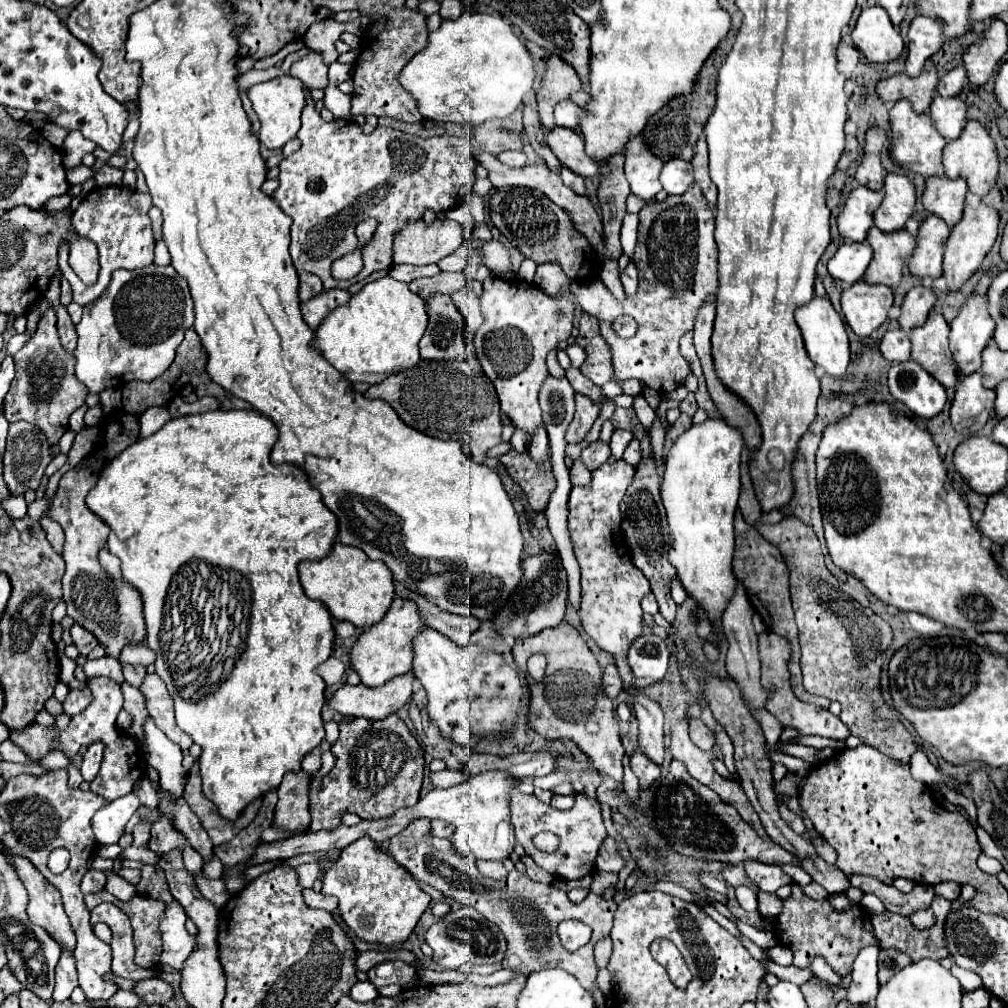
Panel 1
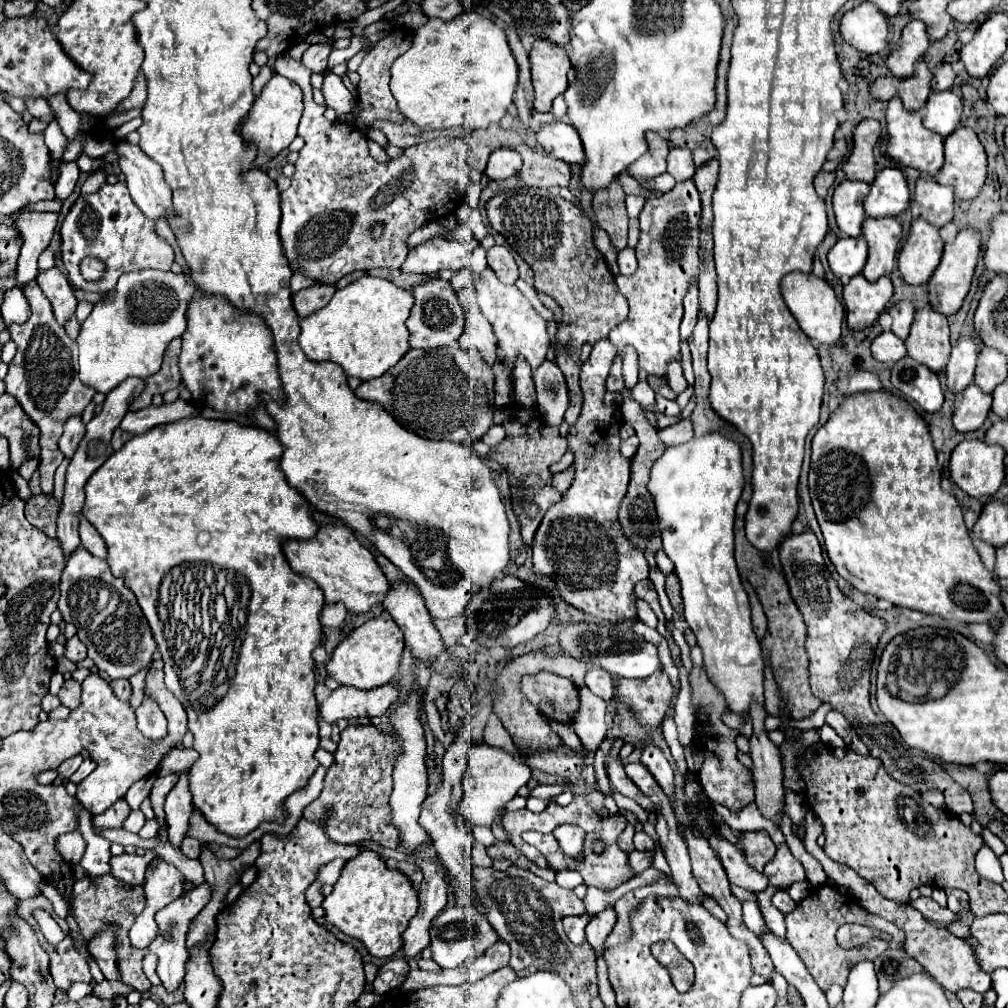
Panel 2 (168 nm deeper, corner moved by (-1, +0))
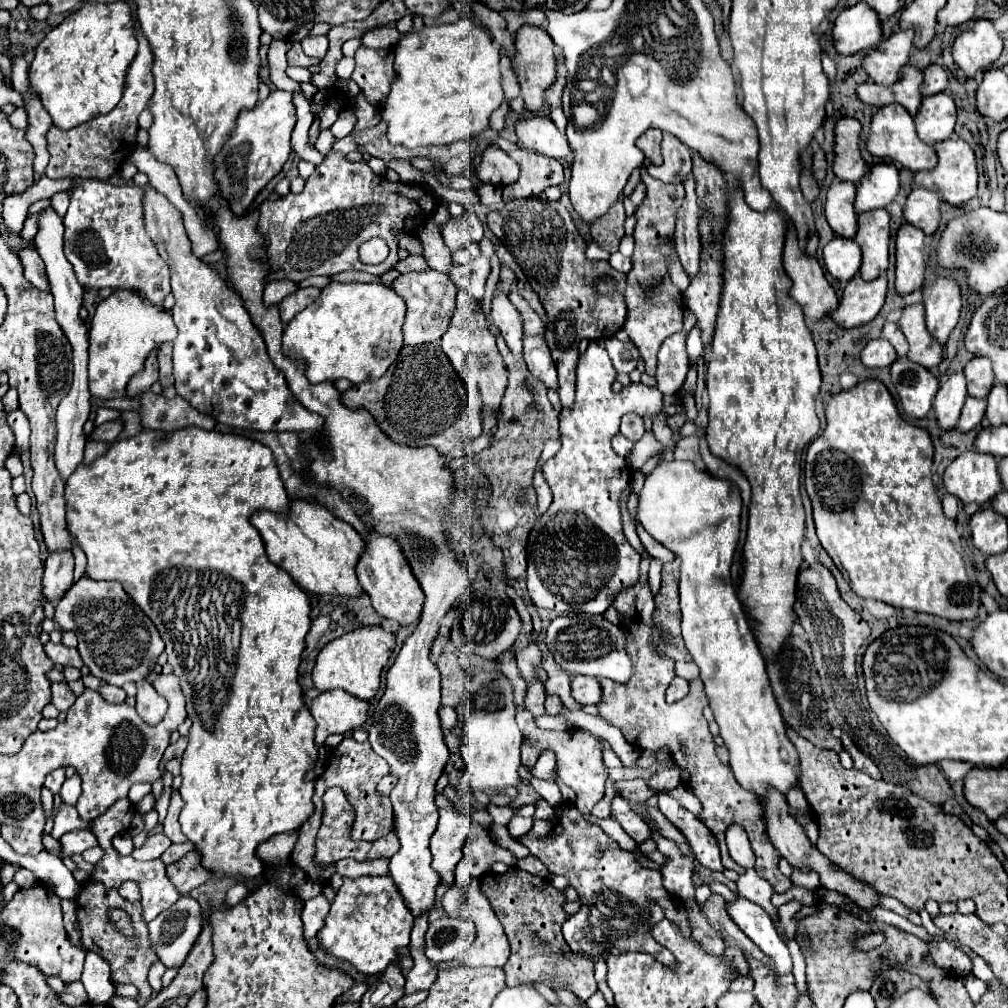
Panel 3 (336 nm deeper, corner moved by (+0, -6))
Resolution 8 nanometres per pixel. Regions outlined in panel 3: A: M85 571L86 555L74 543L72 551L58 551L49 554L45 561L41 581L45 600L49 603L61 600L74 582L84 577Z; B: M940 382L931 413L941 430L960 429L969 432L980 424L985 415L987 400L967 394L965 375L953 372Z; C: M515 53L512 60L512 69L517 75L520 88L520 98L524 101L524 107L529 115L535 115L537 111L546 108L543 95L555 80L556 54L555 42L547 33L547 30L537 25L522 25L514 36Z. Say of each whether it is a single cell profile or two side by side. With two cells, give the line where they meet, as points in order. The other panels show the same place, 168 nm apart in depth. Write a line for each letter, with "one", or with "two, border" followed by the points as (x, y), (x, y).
A: two, border (72, 551), (73, 566), (74, 581)
B: two, border (968, 396), (962, 404), (956, 427)
C: one

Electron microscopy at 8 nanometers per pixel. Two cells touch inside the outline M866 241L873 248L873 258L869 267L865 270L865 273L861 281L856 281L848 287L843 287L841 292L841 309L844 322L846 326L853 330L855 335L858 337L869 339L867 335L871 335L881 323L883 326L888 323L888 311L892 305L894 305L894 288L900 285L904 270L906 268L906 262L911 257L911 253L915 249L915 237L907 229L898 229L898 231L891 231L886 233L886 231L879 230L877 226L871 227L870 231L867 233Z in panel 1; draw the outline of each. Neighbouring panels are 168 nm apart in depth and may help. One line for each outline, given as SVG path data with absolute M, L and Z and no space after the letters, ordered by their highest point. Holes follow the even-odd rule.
M874 226L868 231L866 241L873 248L873 258L862 281L897 288L902 281L906 262L915 249L915 237L907 229L886 233Z
M856 281L841 292L841 309L846 326L858 337L869 339L881 323L888 323L888 311L894 305L894 290L883 284Z

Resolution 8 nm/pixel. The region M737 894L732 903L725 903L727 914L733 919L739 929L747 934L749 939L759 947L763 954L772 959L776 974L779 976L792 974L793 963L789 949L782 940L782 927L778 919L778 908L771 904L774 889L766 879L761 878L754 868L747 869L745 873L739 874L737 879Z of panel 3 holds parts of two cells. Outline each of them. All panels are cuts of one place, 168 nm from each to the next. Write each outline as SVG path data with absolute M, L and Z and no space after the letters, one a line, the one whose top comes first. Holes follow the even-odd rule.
M754 868L747 869L745 873L739 874L736 883L737 893L763 907L774 921L777 932L782 934L782 927L778 919L778 908L773 907L773 904L771 904L771 897L774 894L774 889L771 884L766 879L761 878L754 871Z
M737 893L732 903L725 903L725 908L737 927L747 934L763 954L772 959L776 974L792 974L790 951L781 934L777 932L771 916L763 907Z

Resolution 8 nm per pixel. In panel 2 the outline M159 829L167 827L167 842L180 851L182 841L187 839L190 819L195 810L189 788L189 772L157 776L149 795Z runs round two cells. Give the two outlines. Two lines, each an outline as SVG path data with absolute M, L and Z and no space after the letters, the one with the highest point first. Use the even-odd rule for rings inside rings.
M189 772L177 774L176 785L168 793L163 809L165 824L168 826L167 842L170 842L177 851L180 851L182 841L187 839L190 819L195 810L189 788Z
M172 773L171 775L161 777L157 776L154 786L152 787L152 792L149 795L156 821L160 827L159 829L164 829L165 812L163 806L168 793L170 793L170 790L173 789L174 785L176 785L176 782L177 773Z

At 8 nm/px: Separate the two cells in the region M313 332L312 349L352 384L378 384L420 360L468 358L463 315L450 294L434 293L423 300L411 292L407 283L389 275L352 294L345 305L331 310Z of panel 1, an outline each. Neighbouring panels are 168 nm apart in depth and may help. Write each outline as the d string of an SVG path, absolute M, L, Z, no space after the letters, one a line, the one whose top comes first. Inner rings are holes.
M387 275L367 283L360 291L352 294L345 305L331 310L323 321L320 321L317 329L314 329L310 345L328 361L328 364L341 372L347 381L352 384L364 382L370 386L384 381L386 377L402 369L415 366L420 361L418 344L425 334L427 323L426 300L411 292L407 283L401 283Z
M434 293L426 300L428 323L425 334L418 344L420 360L462 360L465 354L464 320L459 307L452 301L450 294Z

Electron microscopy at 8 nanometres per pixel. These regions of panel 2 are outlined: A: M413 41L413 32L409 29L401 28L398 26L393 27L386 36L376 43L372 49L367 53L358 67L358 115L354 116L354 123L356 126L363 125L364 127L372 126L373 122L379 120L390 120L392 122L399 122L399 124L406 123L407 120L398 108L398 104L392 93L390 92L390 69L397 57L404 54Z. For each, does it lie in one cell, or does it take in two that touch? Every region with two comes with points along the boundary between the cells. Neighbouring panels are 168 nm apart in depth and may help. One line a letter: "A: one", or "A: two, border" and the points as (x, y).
A: one

